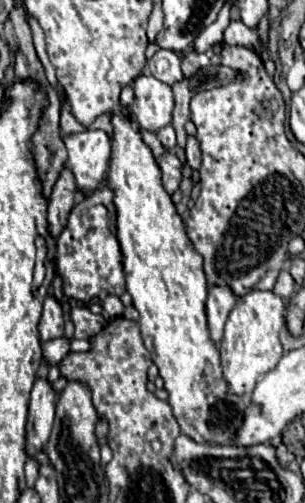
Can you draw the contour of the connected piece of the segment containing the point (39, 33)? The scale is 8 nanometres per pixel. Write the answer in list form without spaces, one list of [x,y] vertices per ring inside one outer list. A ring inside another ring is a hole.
[[[29,18],[31,20],[31,32],[33,32],[33,44],[37,53],[41,64],[43,64],[43,68],[45,68],[45,74],[47,74],[47,80],[49,80],[49,84],[53,86],[53,90],[59,90],[59,84],[57,84],[57,78],[55,78],[55,68],[53,68],[53,64],[51,64],[45,43],[45,34],[41,28],[39,28],[39,24],[37,24],[37,20],[33,20],[33,18]]]

